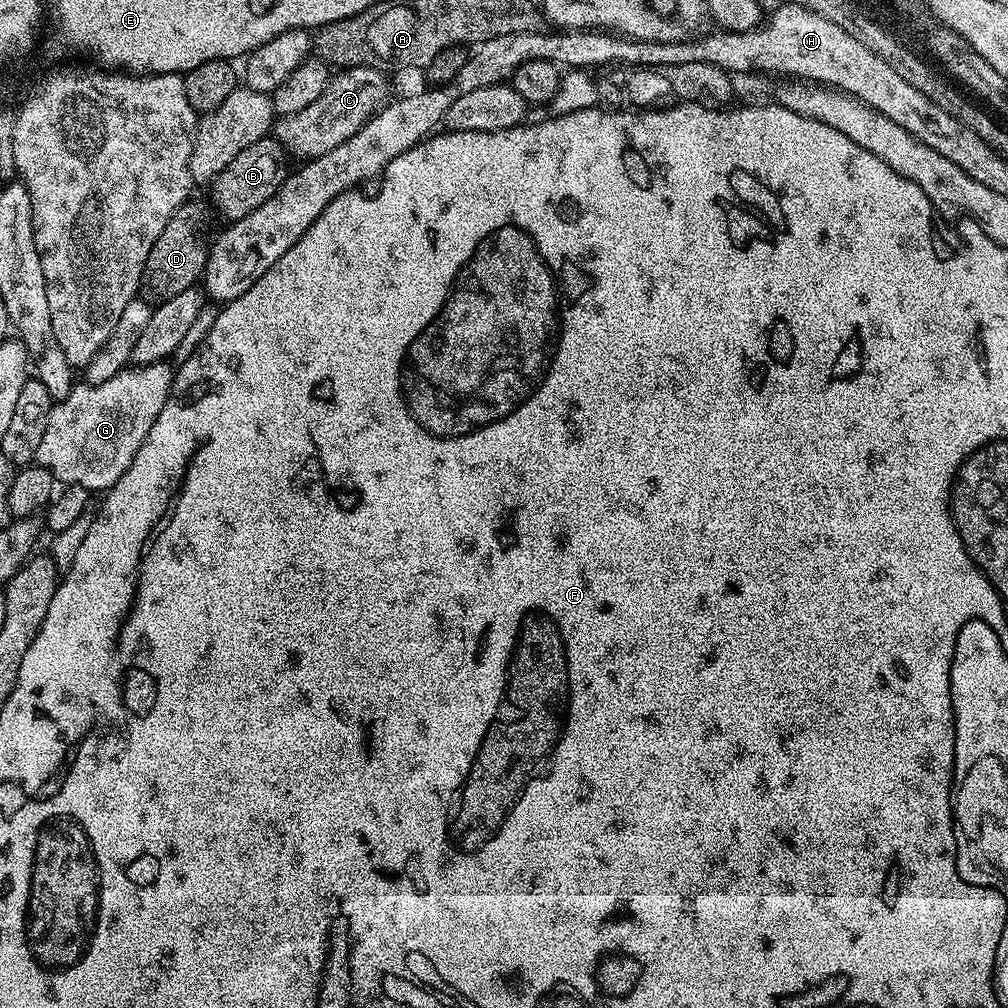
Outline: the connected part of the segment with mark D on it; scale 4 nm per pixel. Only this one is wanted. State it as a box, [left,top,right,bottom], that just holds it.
[139,198,210,306]

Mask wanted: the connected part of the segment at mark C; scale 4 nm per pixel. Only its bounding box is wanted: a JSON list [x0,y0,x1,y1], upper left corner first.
[274,68,388,161]

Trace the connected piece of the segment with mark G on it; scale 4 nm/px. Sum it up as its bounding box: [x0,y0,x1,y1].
[35,362,174,494]

